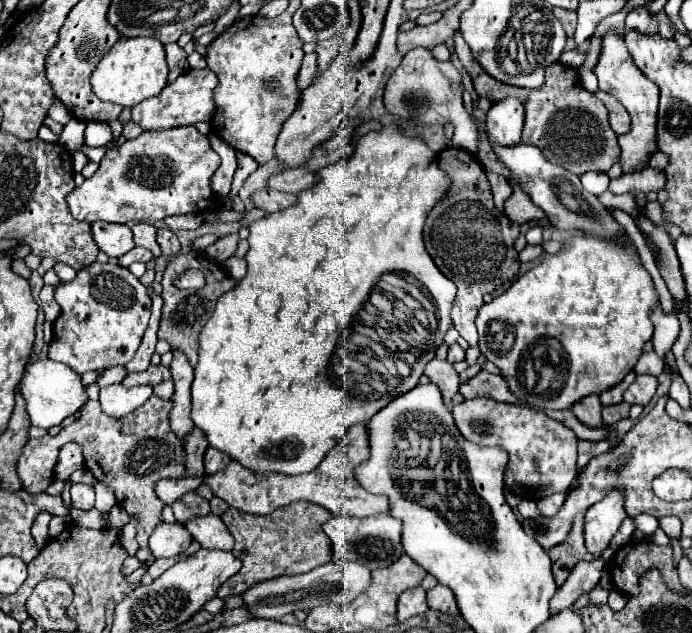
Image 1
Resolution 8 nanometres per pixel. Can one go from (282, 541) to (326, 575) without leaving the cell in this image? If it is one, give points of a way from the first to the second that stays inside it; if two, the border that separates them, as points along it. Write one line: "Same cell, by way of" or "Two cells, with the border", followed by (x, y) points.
Two cells, with the border (240, 596), (246, 589), (250, 589), (250, 587), (254, 587), (258, 583), (281, 576), (308, 573), (312, 569), (326, 565), (331, 560)

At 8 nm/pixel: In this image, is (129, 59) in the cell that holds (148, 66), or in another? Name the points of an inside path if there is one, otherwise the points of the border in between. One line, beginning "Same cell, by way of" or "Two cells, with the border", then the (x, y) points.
Same cell, by way of (138, 64)

